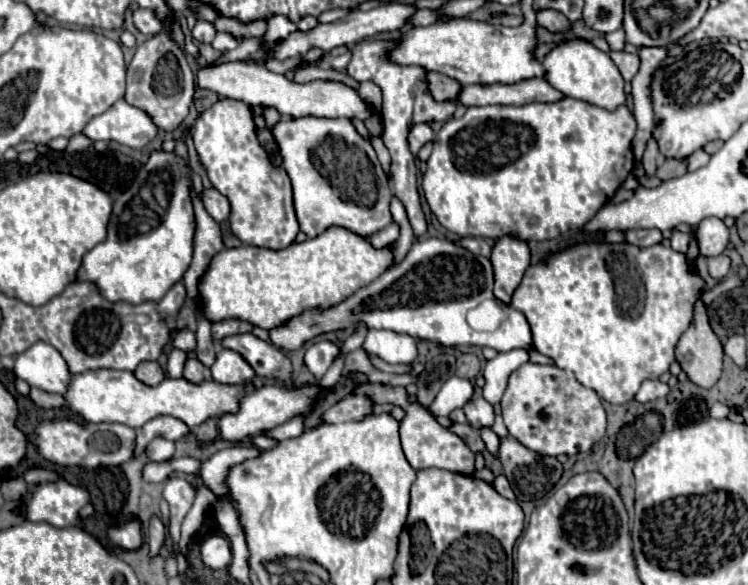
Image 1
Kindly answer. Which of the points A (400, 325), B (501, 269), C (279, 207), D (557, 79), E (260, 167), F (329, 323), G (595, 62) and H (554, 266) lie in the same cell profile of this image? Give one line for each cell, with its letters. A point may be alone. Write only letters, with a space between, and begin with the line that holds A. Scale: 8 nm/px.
A F
B
C E
D G
H

